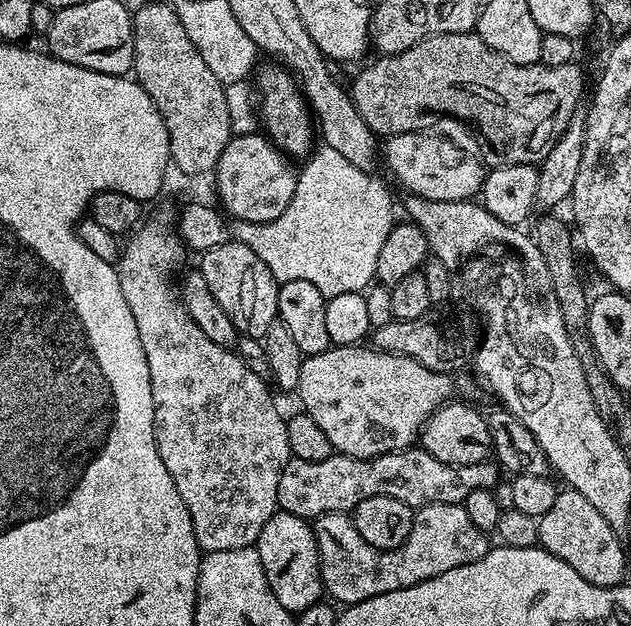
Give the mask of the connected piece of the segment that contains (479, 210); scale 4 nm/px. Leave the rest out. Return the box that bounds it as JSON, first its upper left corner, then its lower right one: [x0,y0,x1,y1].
[407,197,537,263]

